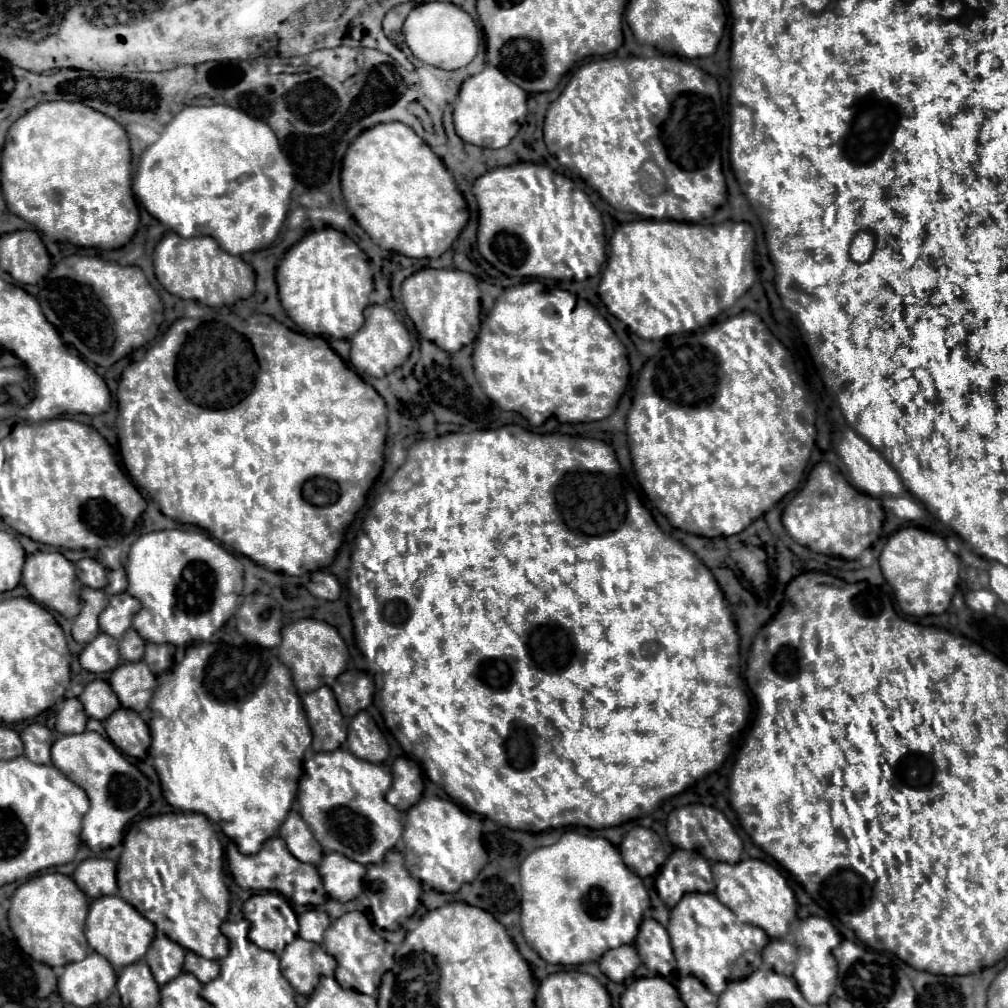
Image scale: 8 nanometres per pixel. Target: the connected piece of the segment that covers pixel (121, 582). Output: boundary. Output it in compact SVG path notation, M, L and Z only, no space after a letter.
M117 569L117 571L109 571L107 573L107 595L115 595L115 593L123 593L127 589L127 579L125 579L125 571L123 569Z

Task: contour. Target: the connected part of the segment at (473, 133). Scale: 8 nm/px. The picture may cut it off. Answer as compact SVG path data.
M485 67L481 73L463 81L459 99L453 111L453 125L457 135L471 145L501 149L517 135L527 117L527 93L511 83L497 67Z

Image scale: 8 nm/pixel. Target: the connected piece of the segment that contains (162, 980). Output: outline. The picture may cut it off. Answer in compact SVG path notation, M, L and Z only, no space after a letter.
M157 933L155 941L151 943L151 949L147 951L145 963L149 965L155 981L159 985L165 985L183 971L183 957L185 949L181 945L171 941L167 935Z

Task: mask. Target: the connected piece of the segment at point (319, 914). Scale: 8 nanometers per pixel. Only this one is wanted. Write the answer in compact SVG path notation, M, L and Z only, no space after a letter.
M309 909L303 915L299 915L299 937L303 937L305 941L321 943L323 933L329 927L329 923L331 923L331 919L325 911Z

